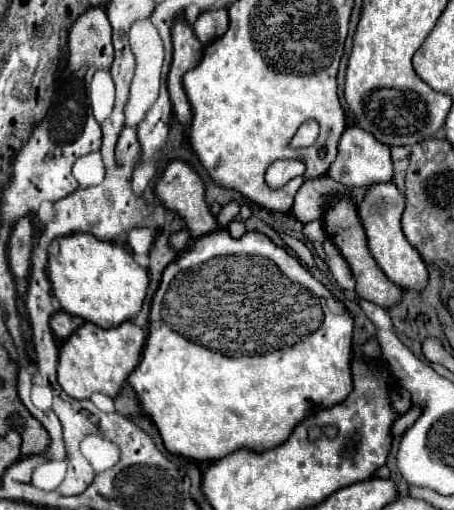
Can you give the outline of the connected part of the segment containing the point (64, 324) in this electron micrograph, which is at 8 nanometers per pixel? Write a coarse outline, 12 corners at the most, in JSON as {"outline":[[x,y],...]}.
{"outline":[[59,311],[51,329],[59,339],[71,337],[85,319]]}

